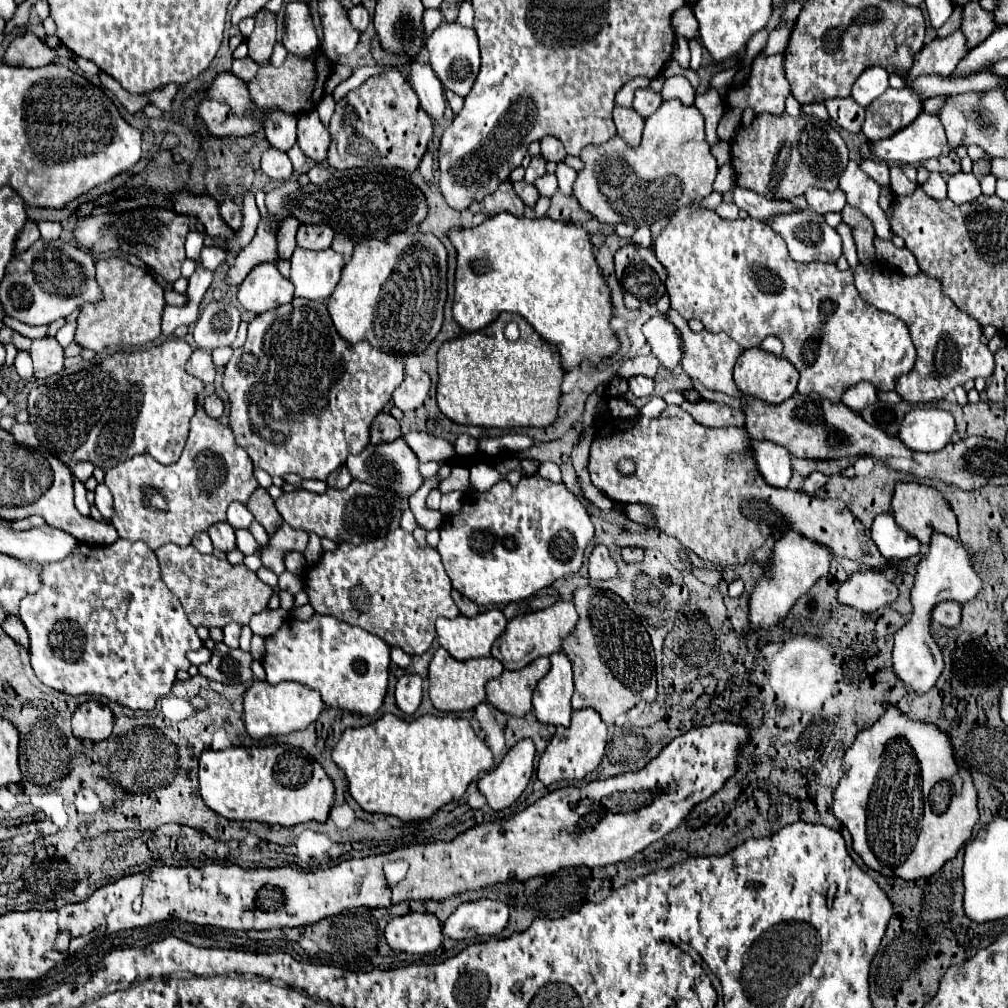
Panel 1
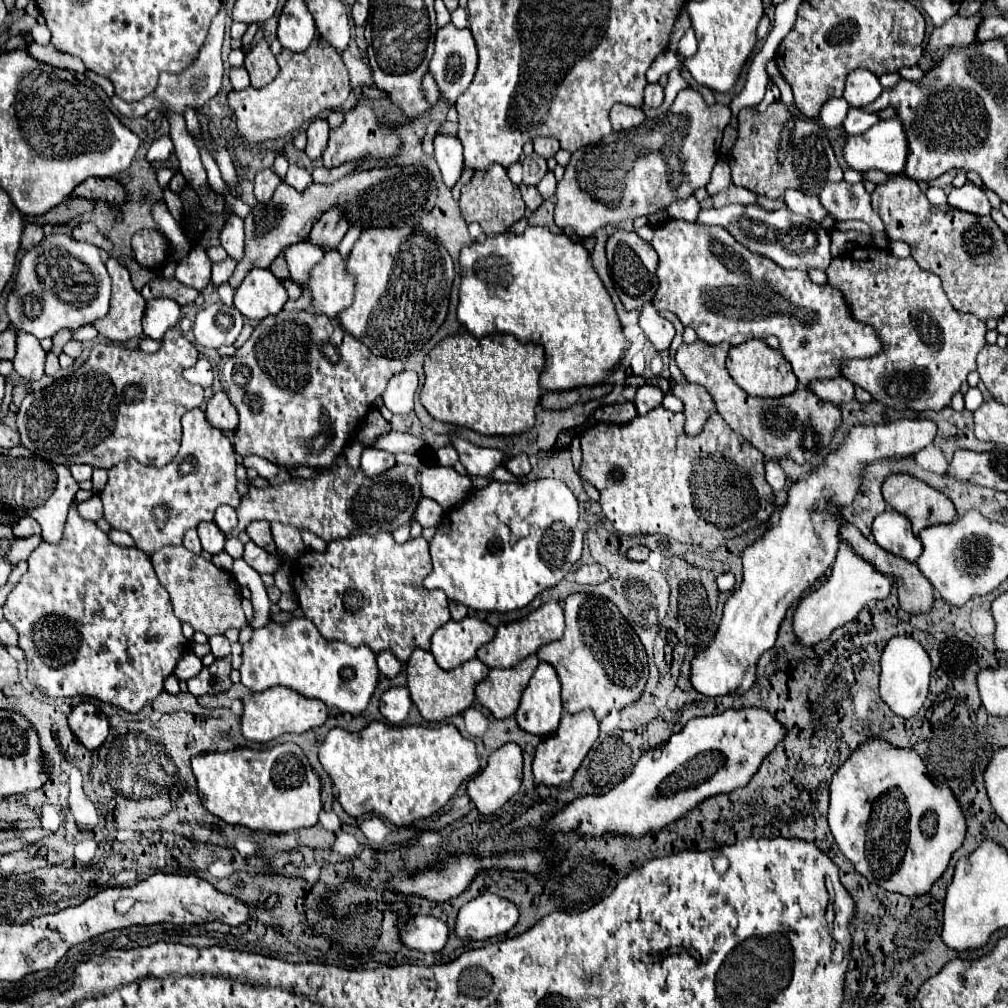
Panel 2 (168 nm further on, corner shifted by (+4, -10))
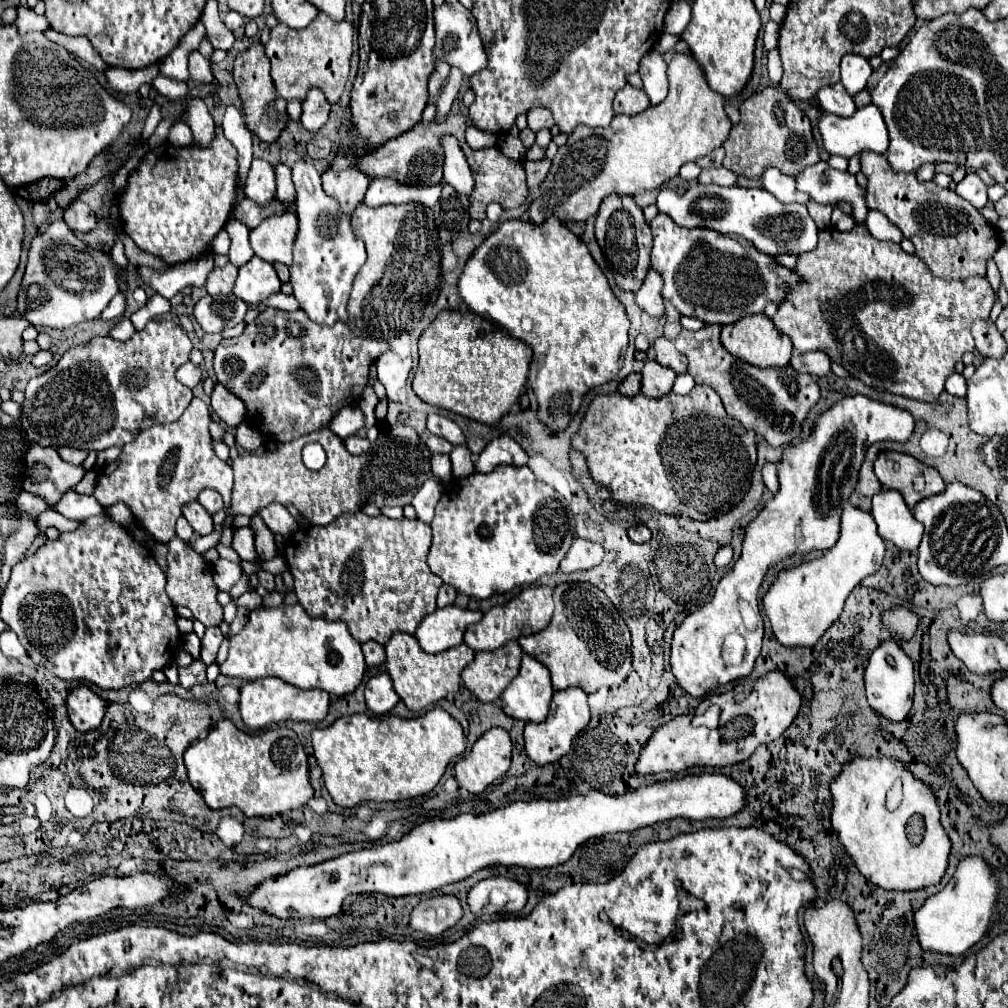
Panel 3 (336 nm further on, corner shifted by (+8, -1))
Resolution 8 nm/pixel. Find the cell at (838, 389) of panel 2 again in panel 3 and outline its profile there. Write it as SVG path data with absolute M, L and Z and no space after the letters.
M805 352L805 354L793 354L791 366L799 372L807 372L815 378L825 376L831 372L831 360L825 356L825 352Z

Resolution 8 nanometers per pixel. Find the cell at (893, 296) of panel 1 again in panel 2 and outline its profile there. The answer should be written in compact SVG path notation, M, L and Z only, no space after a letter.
M855 247L845 253L845 257L833 259L825 273L829 283L845 293L855 317L859 321L869 321L869 325L877 325L877 331L885 337L885 353L873 359L849 361L849 365L845 365L845 377L869 391L875 401L897 411L941 411L947 407L967 375L977 369L975 359L981 347L985 347L985 321L977 321L977 317L969 313L955 313L937 275L921 269L911 257L893 257L887 249Z

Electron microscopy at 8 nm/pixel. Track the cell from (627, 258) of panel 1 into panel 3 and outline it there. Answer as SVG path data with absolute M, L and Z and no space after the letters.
M607 196L603 198L597 218L595 218L595 236L597 242L613 270L615 282L629 292L637 292L641 288L641 280L649 270L649 254L651 254L651 228L643 218L643 210L635 204L633 196Z

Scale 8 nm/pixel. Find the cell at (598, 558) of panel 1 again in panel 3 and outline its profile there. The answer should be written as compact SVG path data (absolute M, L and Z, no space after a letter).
M573 538L573 544L561 562L561 572L577 572L577 570L589 570L597 566L603 560L603 546L593 540L585 538Z

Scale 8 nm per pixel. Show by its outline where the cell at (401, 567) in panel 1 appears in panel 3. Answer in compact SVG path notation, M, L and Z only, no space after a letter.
M343 512L331 524L307 526L293 532L285 540L283 556L293 574L299 604L309 612L309 616L345 622L357 642L375 640L387 644L389 634L393 632L415 634L419 620L437 608L435 598L443 582L427 566L431 538L431 526L421 520L391 520L387 516L371 518L363 512Z

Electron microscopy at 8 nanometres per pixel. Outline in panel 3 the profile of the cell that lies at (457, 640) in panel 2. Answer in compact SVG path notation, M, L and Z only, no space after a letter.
M453 604L437 608L419 622L415 638L419 640L419 646L425 652L437 654L459 646L463 642L465 628L481 620L481 616L483 614L479 610L463 610Z

